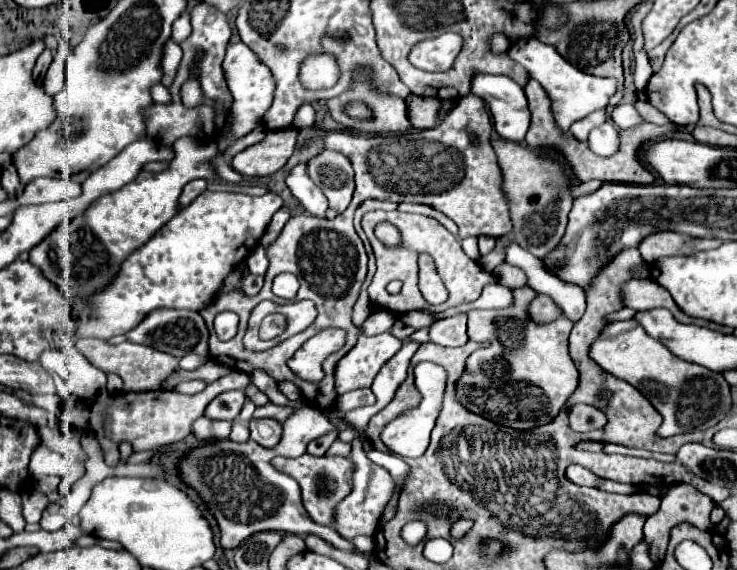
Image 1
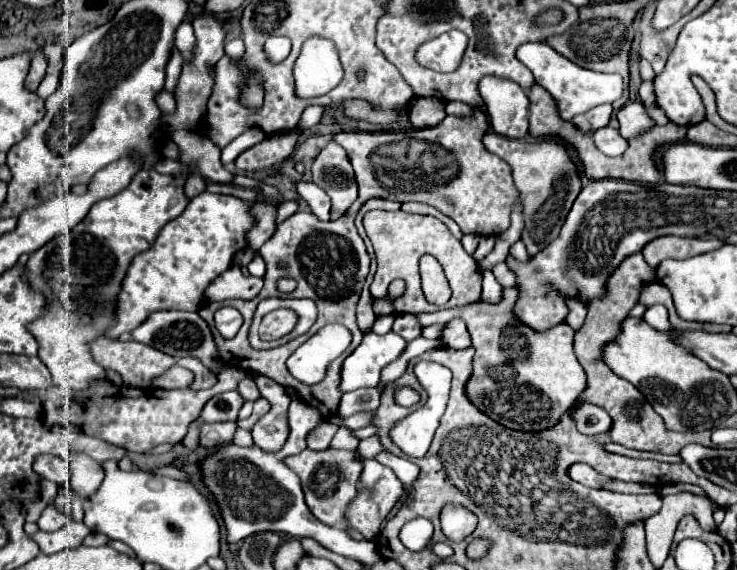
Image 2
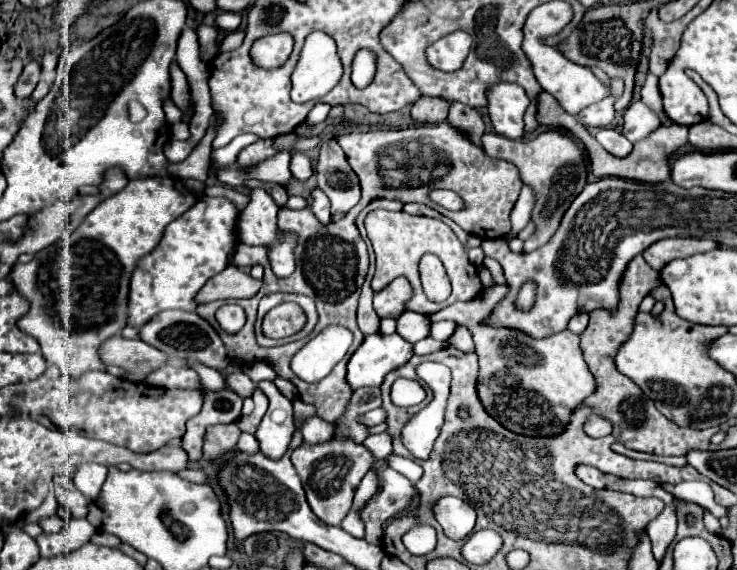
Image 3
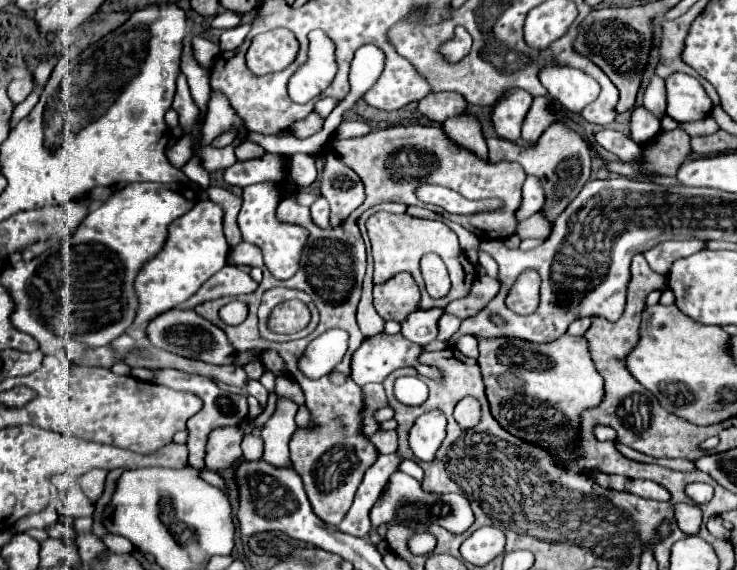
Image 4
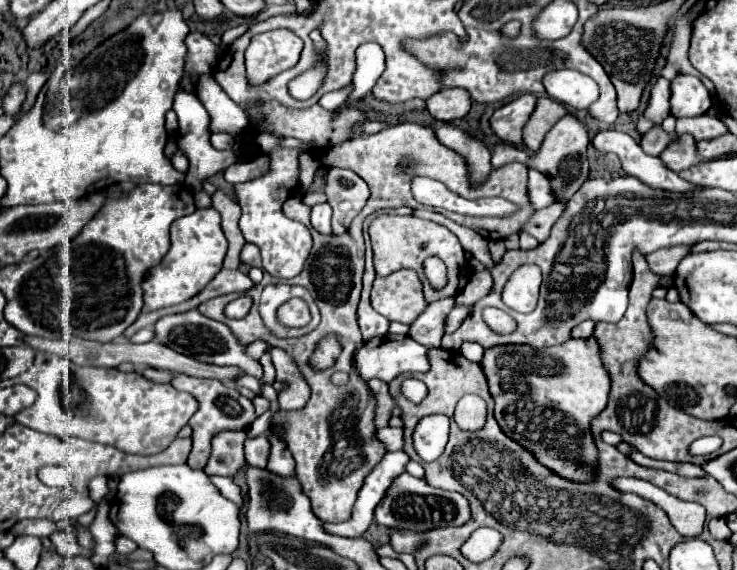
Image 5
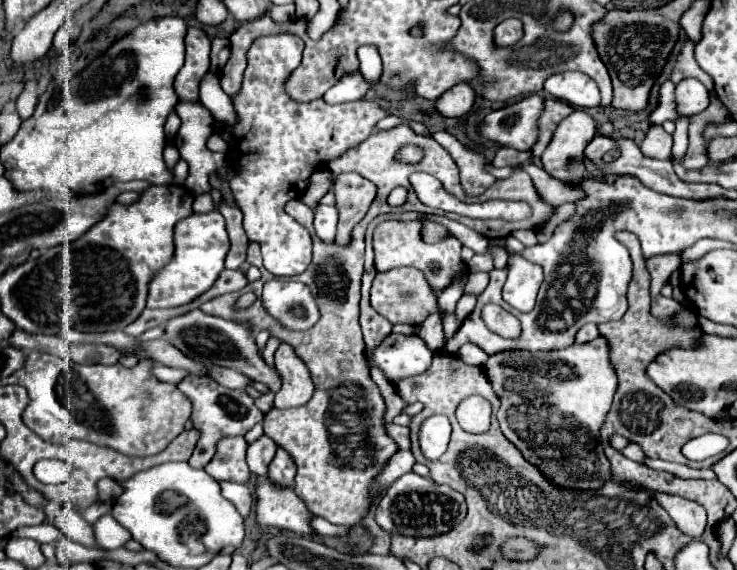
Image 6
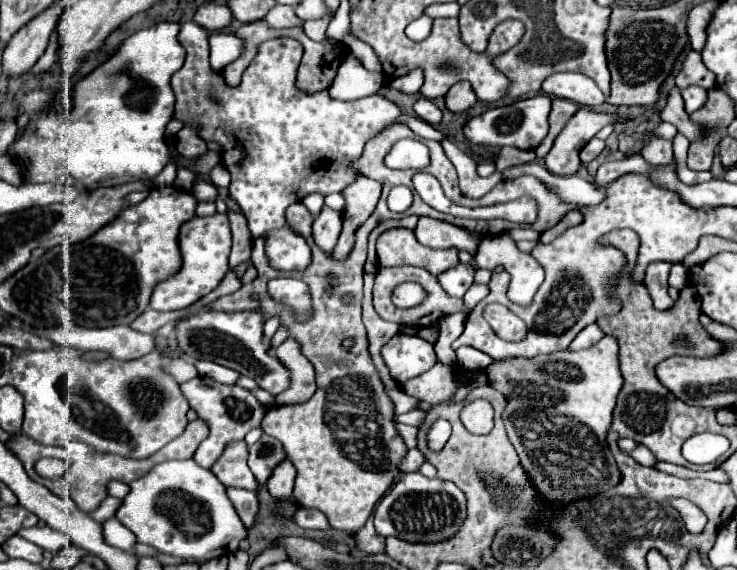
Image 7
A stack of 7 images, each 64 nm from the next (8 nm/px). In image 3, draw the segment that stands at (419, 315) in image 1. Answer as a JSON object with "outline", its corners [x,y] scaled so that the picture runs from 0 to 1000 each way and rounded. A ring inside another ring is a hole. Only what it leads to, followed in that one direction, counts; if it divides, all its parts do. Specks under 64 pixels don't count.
{"outline":[[[657,453],[657,467],[668,477],[668,488],[674,498],[655,504],[653,516],[635,530],[616,530],[581,556],[586,567],[616,561],[640,582],[646,621],[651,628],[649,691],[668,733],[673,733],[692,758],[708,765],[757,765],[771,747],[776,723],[809,684],[809,667],[798,653],[790,614],[784,611],[784,589],[773,579],[765,579],[754,589],[746,589],[744,596],[722,596],[719,589],[711,589],[700,579],[662,575],[651,568],[651,561],[668,547],[673,526],[681,526],[689,512],[678,463],[673,463],[668,453]]]}

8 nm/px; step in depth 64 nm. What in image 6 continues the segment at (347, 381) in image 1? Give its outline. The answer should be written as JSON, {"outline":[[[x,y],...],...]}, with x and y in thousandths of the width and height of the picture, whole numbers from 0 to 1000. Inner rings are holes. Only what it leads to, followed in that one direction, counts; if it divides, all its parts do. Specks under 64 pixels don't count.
{"outline":[[[532,586],[507,618],[507,635],[521,649],[524,663],[535,674],[554,660],[573,656],[583,646],[589,618],[573,593]]]}

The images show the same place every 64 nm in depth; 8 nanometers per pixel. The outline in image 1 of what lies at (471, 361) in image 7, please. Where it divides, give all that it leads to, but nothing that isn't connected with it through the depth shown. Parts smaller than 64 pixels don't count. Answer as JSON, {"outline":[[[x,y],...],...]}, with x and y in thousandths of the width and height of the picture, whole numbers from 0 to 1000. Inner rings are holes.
{"outline":[[[619,551],[600,558],[583,572],[586,600],[597,607],[627,607],[635,600],[632,586],[632,551]]]}

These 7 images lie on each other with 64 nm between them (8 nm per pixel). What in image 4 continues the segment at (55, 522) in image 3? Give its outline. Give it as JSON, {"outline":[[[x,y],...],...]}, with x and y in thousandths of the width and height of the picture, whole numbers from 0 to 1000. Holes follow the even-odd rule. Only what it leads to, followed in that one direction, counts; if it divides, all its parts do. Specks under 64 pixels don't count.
{"outline":[[[76,919],[76,923],[65,926],[65,940],[76,944],[76,947],[84,947],[87,954],[100,958],[100,933],[98,933],[98,926],[92,926],[87,919]]]}

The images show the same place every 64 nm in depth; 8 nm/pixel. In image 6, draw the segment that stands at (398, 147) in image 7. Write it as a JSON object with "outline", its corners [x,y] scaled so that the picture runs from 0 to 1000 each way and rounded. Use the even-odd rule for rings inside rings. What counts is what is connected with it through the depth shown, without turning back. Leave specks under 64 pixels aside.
{"outline":[[[551,253],[540,263],[540,281],[545,281],[548,288],[567,288],[573,281],[573,260],[562,253]]]}

